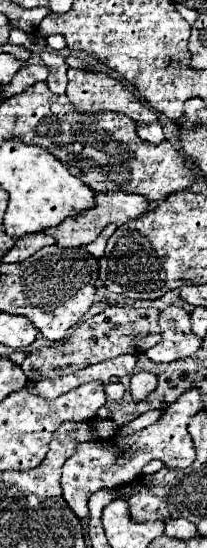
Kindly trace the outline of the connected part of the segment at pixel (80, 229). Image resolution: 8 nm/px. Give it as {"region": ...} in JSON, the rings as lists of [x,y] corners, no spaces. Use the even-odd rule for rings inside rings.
{"region":[[[97,192],[95,194],[95,206],[91,210],[87,210],[87,214],[79,214],[75,218],[65,218],[59,226],[47,228],[43,232],[55,236],[59,246],[85,246],[85,244],[93,242],[107,224],[123,226],[127,220],[133,220],[133,218],[145,214],[145,212],[149,212],[149,200],[145,200],[139,194],[127,194],[127,192],[107,192],[107,194],[103,194],[103,192]]]}

